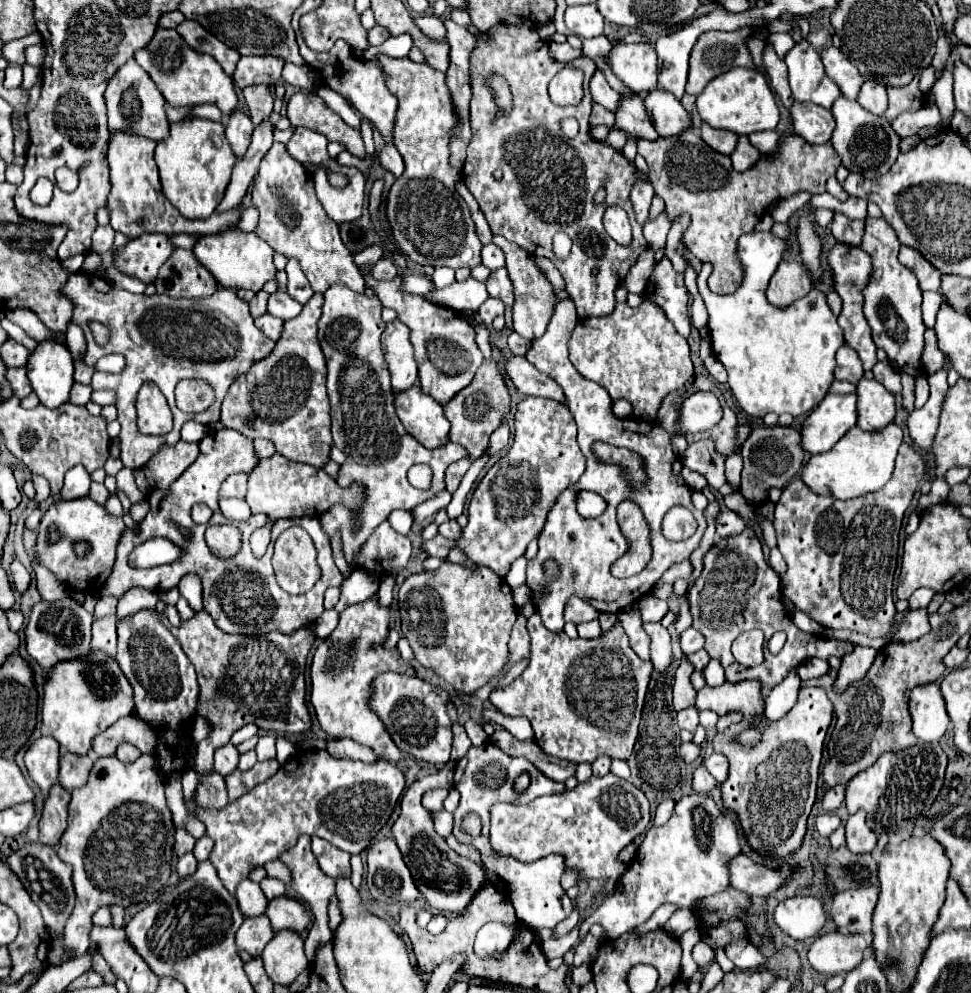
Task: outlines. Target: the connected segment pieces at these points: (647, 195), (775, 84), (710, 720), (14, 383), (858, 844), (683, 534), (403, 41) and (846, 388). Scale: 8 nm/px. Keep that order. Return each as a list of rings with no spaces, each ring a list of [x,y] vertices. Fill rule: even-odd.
[[[637,183],[637,187],[631,191],[629,199],[633,203],[639,225],[643,225],[647,221],[647,215],[649,215],[649,205],[653,199],[653,187],[649,183]]]
[[[767,43],[763,49],[763,67],[765,67],[765,73],[769,77],[771,89],[781,97],[783,105],[789,109],[789,105],[793,103],[793,97],[791,97],[791,91],[787,85],[787,69],[785,69],[785,63],[777,57],[771,43]]]
[[[703,711],[703,713],[699,713],[699,725],[705,727],[707,731],[715,731],[717,721],[719,721],[719,715],[713,713],[713,711]]]
[[[23,367],[7,369],[7,381],[11,383],[13,395],[19,395],[19,399],[23,399],[23,397],[27,397],[31,393],[31,385],[29,385],[29,379],[27,379]]]
[[[857,811],[849,815],[845,823],[845,831],[847,831],[847,847],[853,853],[871,853],[875,849],[877,835],[873,835],[873,829],[867,825],[865,813]]]
[[[673,507],[663,517],[663,535],[671,541],[689,539],[697,531],[697,521],[693,513],[685,507]]]
[[[405,33],[401,37],[391,37],[387,39],[381,47],[371,47],[369,51],[365,51],[365,59],[375,59],[377,53],[385,53],[385,55],[391,55],[391,57],[405,57],[409,53],[413,45],[413,39]]]
[[[834,380],[831,384],[831,387],[829,389],[829,393],[831,394],[841,394],[841,395],[847,395],[850,393],[853,393],[856,391],[856,386],[846,382],[846,381],[839,381]]]

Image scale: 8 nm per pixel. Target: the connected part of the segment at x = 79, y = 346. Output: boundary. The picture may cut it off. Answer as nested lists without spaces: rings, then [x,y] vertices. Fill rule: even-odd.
[[[77,325],[67,327],[67,347],[69,347],[73,359],[81,359],[85,353],[85,337]]]

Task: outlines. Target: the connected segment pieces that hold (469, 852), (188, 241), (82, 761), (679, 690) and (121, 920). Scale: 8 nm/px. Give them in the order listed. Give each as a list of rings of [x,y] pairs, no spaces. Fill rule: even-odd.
[[[451,835],[451,837],[447,837],[447,845],[449,845],[453,851],[457,851],[459,855],[463,855],[463,857],[467,857],[467,859],[471,859],[471,861],[475,861],[477,865],[481,865],[481,867],[483,867],[481,853],[479,853],[473,845],[463,845],[463,843],[459,843],[453,835]]]
[[[180,233],[178,235],[171,235],[170,241],[176,248],[183,248],[187,250],[192,250],[194,244],[196,243],[199,235]]]
[[[63,751],[59,757],[59,781],[61,785],[71,791],[75,787],[81,787],[87,781],[89,769],[93,767],[93,759],[89,755],[81,757],[77,753]]]
[[[683,657],[681,665],[675,671],[675,685],[673,685],[673,707],[675,707],[675,711],[687,709],[687,707],[693,707],[695,705],[697,691],[689,683],[691,673],[693,673],[693,667]]]
[[[109,905],[111,911],[111,923],[115,929],[121,929],[125,925],[125,915],[127,915],[127,907],[123,905]]]

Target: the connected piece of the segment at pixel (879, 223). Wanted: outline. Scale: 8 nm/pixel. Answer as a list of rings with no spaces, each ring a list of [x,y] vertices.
[[[867,217],[865,221],[865,235],[861,249],[873,257],[873,273],[869,285],[865,287],[865,317],[873,329],[873,341],[881,347],[889,361],[901,369],[901,373],[909,373],[913,379],[923,375],[921,369],[921,355],[925,349],[925,323],[921,317],[921,289],[917,277],[899,263],[899,241],[895,231],[887,225],[883,217]]]

